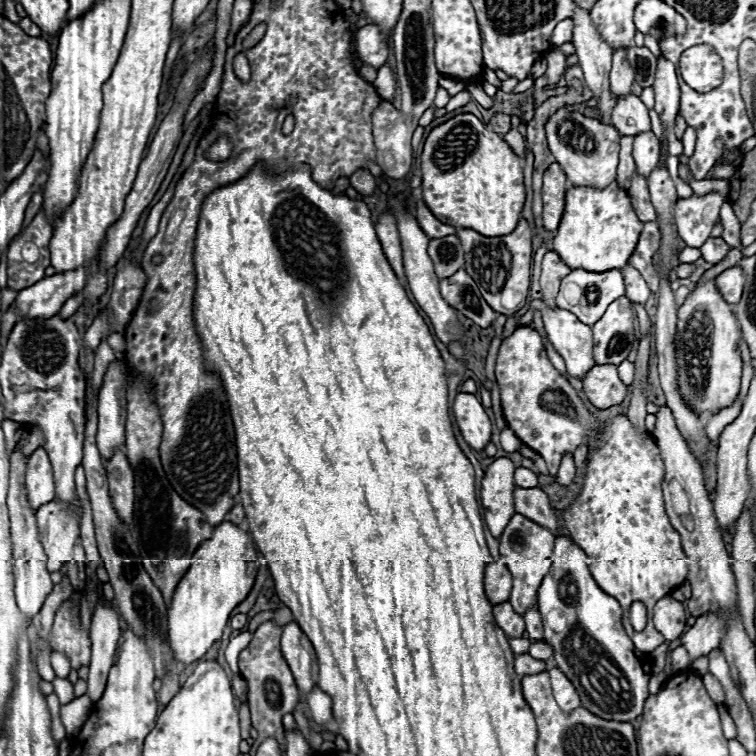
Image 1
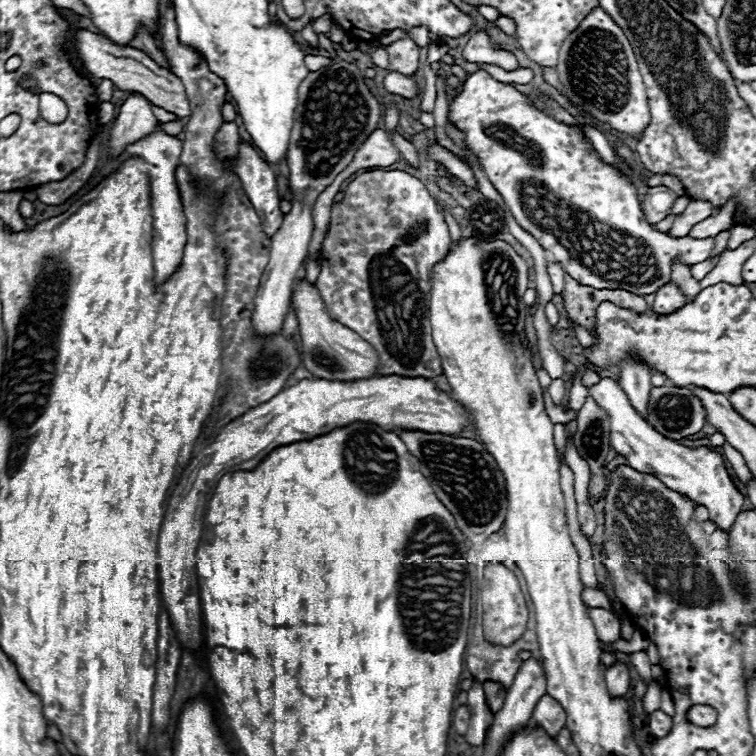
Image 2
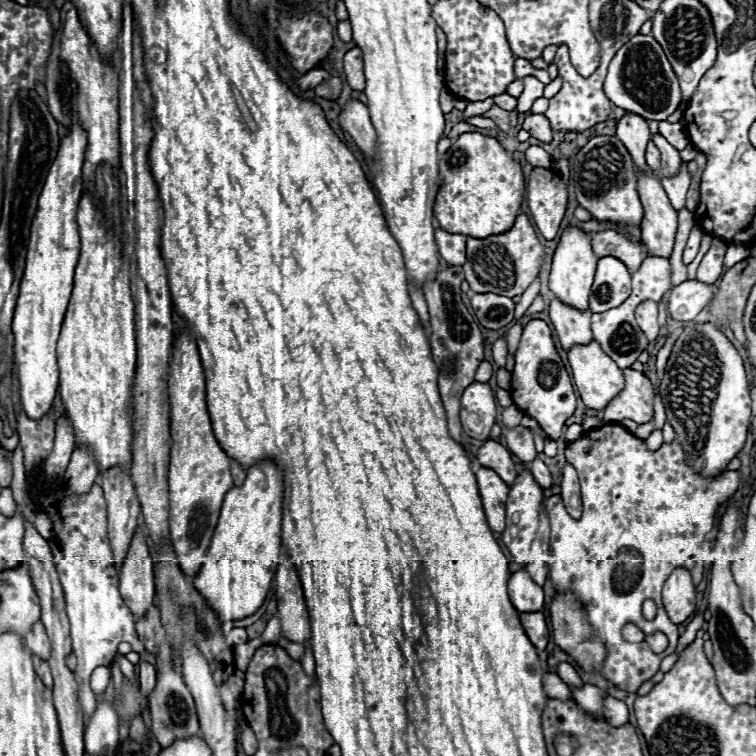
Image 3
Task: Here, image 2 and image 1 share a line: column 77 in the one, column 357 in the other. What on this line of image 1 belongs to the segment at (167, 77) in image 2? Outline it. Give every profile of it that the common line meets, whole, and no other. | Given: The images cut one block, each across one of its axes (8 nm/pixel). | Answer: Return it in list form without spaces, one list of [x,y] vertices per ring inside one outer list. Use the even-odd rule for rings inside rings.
[[[368,24],[360,28],[356,32],[356,52],[364,64],[380,68],[388,60],[388,54],[390,54],[384,32],[380,32],[376,24]]]

